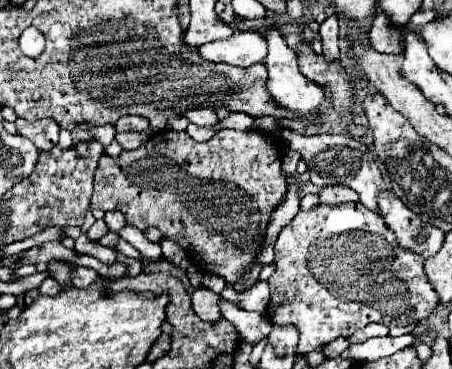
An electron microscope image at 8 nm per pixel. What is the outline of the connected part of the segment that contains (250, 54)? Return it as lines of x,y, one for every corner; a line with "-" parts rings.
236,32
228,40
200,46
198,52
210,62
224,62
246,68
256,62
264,62
268,54
268,42
260,32

